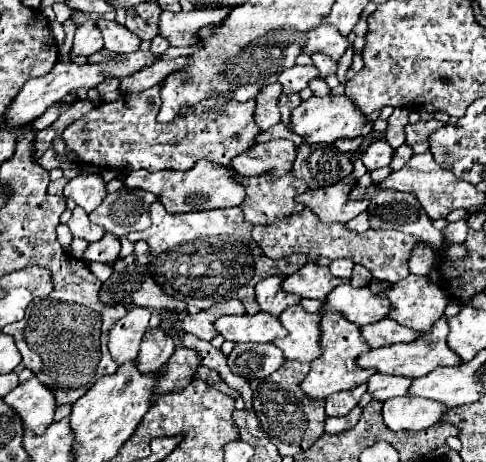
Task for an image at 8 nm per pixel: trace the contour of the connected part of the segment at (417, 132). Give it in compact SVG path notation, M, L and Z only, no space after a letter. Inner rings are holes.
M428 120L428 122L416 122L416 124L408 124L404 128L406 132L406 144L414 150L414 154L424 154L428 150L428 136L438 130L440 126L444 126L442 122L438 120Z

